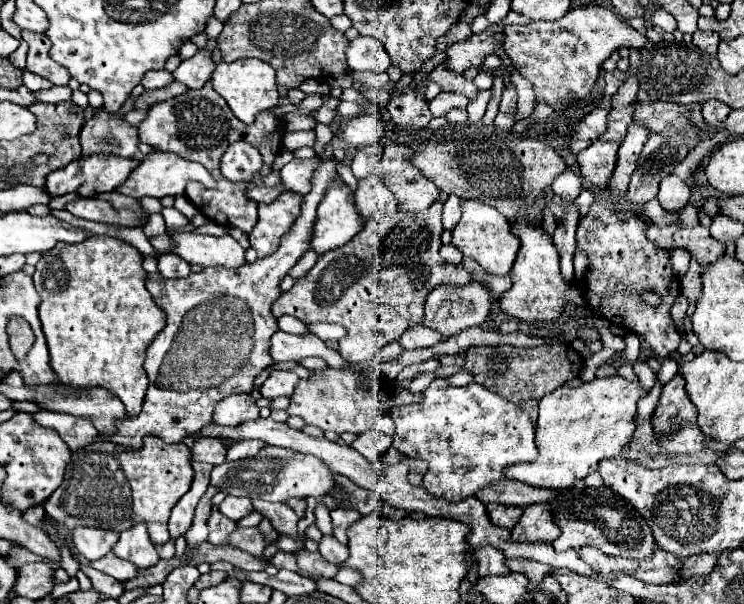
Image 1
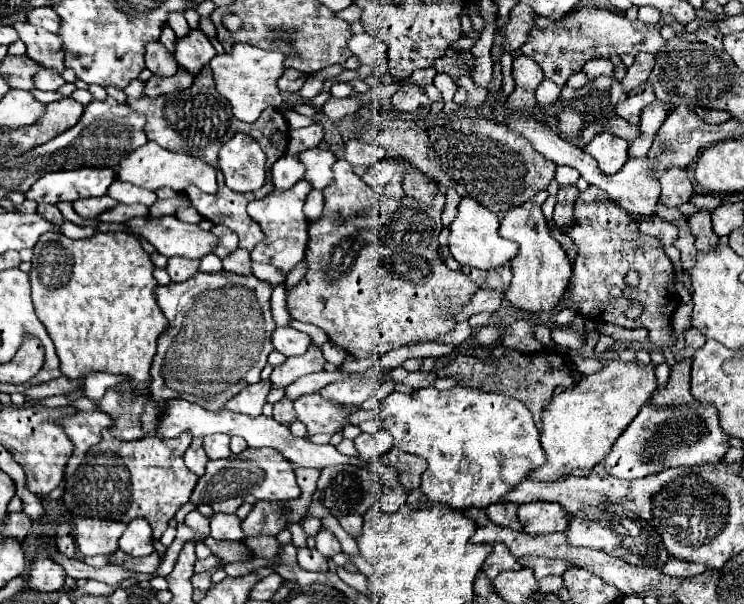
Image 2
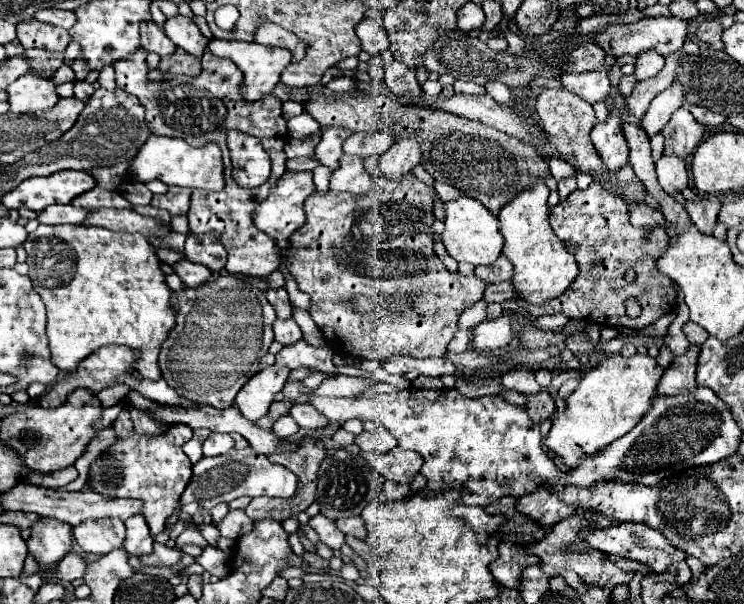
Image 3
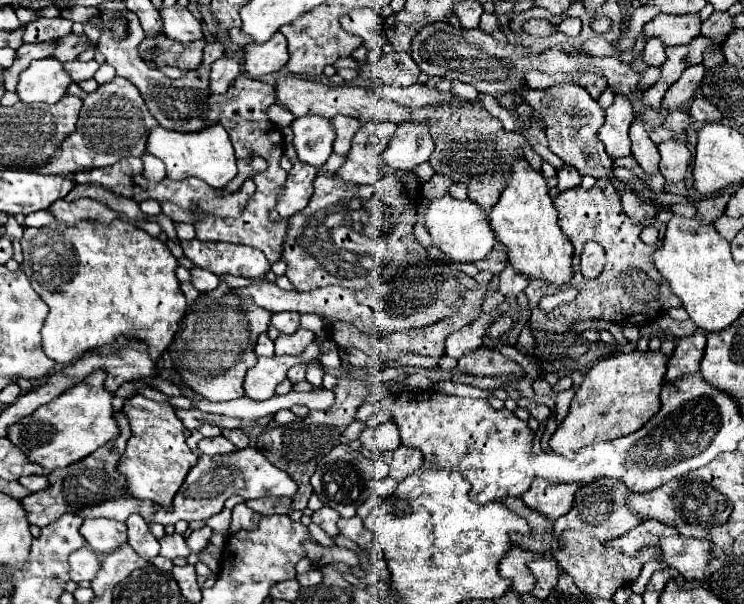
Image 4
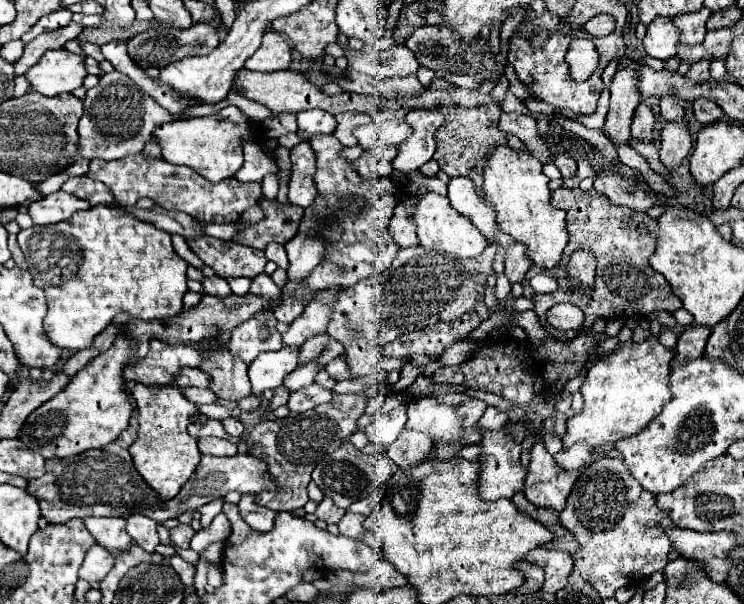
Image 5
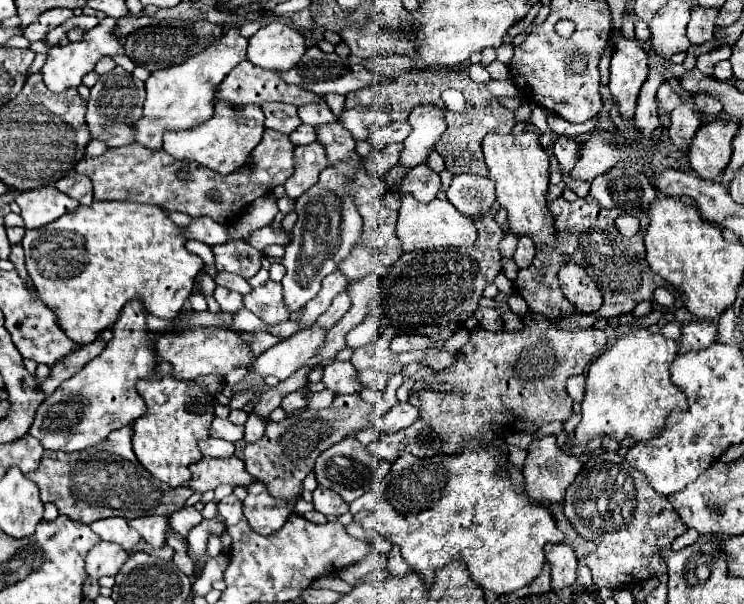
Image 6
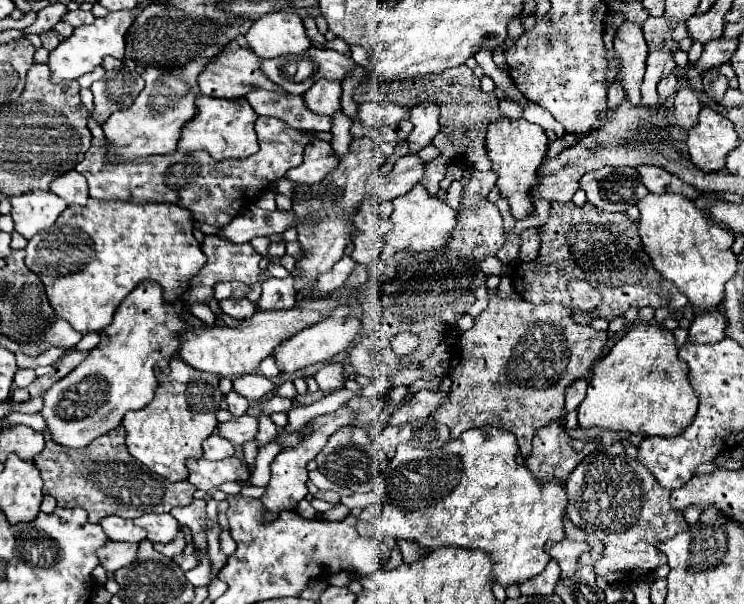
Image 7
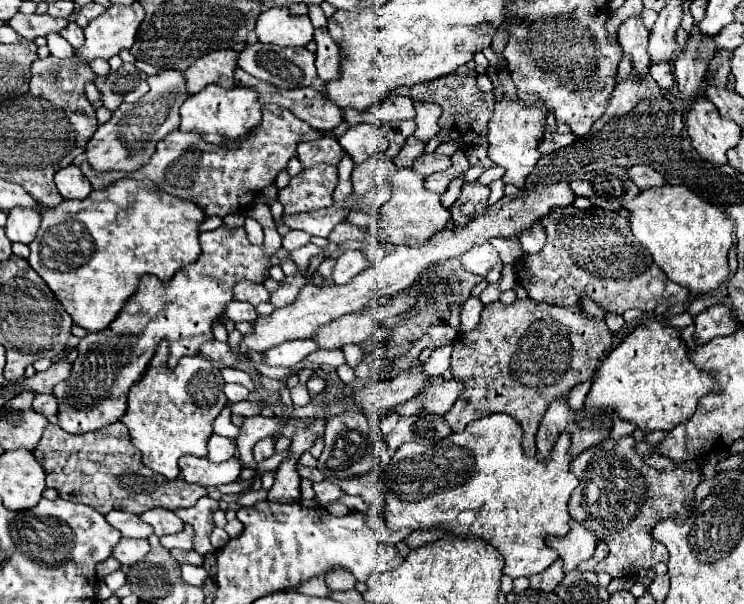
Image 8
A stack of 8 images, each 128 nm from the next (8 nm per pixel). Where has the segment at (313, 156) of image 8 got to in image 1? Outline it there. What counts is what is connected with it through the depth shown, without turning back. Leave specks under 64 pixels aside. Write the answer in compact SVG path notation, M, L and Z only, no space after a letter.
M286 192L272 204L258 204L258 224L250 232L250 244L258 252L258 258L266 258L278 250L280 238L290 230L298 212L302 196Z

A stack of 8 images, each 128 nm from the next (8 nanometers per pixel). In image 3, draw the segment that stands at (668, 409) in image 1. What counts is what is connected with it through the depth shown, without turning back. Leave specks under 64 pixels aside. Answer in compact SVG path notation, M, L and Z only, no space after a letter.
M692 344L692 346L688 346L686 354L674 356L672 364L664 370L664 374L660 378L658 394L674 396L674 394L684 394L684 392L694 392L698 354L700 354L700 346Z

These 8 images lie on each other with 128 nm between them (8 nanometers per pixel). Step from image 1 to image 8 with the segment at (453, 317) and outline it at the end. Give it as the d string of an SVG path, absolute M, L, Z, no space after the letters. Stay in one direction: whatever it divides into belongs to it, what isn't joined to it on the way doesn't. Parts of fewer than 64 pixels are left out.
M536 222L530 230L526 230L520 238L520 244L524 248L526 254L536 254L540 252L544 246L546 246L546 232L544 232L544 226L540 222Z

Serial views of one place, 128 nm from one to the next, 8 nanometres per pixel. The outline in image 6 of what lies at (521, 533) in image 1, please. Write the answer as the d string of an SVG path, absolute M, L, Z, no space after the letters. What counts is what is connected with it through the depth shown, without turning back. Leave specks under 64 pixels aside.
M544 436L540 440L532 440L528 446L524 468L522 468L522 474L526 478L526 494L536 502L562 502L566 488L572 484L582 464L586 462L586 458L588 458L588 452L580 456L564 452L556 444L556 436Z

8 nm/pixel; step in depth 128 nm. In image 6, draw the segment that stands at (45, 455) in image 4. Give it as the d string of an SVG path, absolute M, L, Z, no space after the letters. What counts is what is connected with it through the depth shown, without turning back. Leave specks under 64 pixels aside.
M130 300L130 304L122 308L112 334L114 336L102 354L90 360L76 376L62 382L56 392L38 406L28 434L38 438L44 448L62 452L84 450L102 442L112 430L132 424L132 420L146 412L146 404L142 396L138 396L136 382L140 378L158 380L154 374L158 358L154 356L154 344L150 344L148 338L146 310L142 308L140 300Z

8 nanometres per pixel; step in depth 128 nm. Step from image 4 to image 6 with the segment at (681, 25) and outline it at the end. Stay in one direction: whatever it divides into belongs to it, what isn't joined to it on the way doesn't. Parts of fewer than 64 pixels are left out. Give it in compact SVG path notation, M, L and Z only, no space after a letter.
M696 6L692 10L692 18L688 22L688 30L686 36L692 44L704 44L708 40L714 38L718 26L716 26L716 18L718 18L718 10L716 8L702 8Z

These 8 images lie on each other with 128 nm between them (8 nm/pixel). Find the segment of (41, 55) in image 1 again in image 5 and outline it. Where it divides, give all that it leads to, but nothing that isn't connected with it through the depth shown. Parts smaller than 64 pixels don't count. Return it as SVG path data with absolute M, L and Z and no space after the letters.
M62 8L58 12L52 12L50 16L42 16L42 20L38 20L38 24L34 24L34 28L30 28L30 32L26 32L22 36L22 42L28 44L30 40L34 40L38 34L42 32L50 32L50 30L58 30L66 24L70 24L72 20L72 12L68 8Z

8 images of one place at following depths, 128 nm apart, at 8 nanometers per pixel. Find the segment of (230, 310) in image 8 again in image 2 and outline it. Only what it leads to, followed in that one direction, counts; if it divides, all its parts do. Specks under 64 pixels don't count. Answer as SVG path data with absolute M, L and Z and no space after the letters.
M170 258L166 272L170 274L172 282L184 282L192 278L198 272L200 260L188 260L188 258Z

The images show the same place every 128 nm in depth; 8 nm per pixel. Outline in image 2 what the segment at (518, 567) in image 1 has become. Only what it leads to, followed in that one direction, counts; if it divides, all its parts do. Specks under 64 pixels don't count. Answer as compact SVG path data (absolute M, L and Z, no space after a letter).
M528 556L528 558L520 558L520 564L526 568L534 570L534 576L538 580L546 578L546 576L562 576L568 568L572 568L574 564L570 564L568 560L554 560L554 558L538 558L538 556Z

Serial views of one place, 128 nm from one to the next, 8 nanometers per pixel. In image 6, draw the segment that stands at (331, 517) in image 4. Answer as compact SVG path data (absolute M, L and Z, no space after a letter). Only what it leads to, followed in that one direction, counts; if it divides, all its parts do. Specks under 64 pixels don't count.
M314 490L314 508L318 512L322 512L324 516L334 514L334 516L342 516L348 512L348 504L342 500L342 496L338 496L336 492L330 490Z

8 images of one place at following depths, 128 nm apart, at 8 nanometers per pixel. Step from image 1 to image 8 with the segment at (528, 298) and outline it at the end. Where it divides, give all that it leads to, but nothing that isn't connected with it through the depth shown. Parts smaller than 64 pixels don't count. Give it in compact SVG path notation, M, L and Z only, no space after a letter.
M534 96L534 104L526 104L522 106L518 100L500 100L494 104L494 114L492 120L488 122L488 158L506 168L504 174L504 182L506 184L514 184L518 188L524 186L526 176L532 172L532 168L536 166L536 162L540 160L540 152L536 150L538 140L544 134L544 124L546 124L546 108L542 104L542 100L538 100L538 96Z

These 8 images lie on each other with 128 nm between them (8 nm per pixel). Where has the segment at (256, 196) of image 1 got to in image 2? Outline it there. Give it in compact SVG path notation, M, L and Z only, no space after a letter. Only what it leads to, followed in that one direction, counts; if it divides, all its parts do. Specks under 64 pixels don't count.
M282 156L272 166L274 186L280 188L280 190L288 190L290 186L294 186L302 178L302 172L306 172L306 170L302 168L302 164L296 156Z

